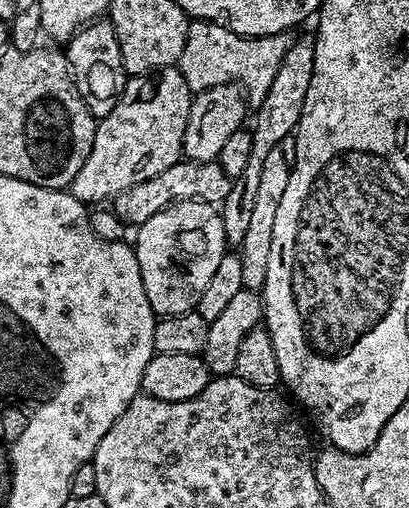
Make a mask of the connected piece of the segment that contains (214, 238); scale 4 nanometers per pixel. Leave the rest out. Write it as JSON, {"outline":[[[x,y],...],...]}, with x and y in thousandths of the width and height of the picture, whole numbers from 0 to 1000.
{"outline":[[[465,390],[450,398],[423,398],[379,425],[364,425],[350,443],[337,447],[340,461],[325,474],[325,490],[335,504],[335,520],[345,528],[345,551],[355,559],[355,583],[364,583],[364,598],[381,620],[455,618],[474,612],[491,591],[491,575],[511,561],[521,535],[531,535],[531,520],[540,520],[560,486],[553,476],[543,425],[518,400],[487,398]]]}

